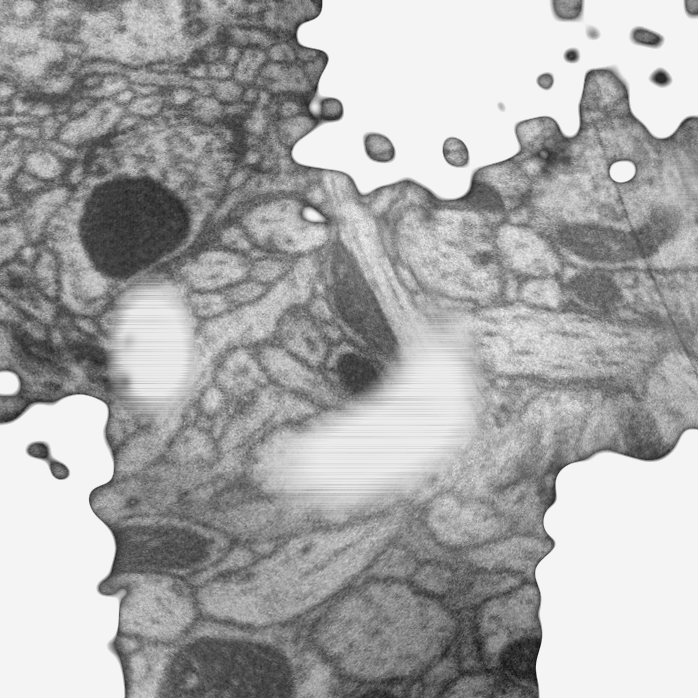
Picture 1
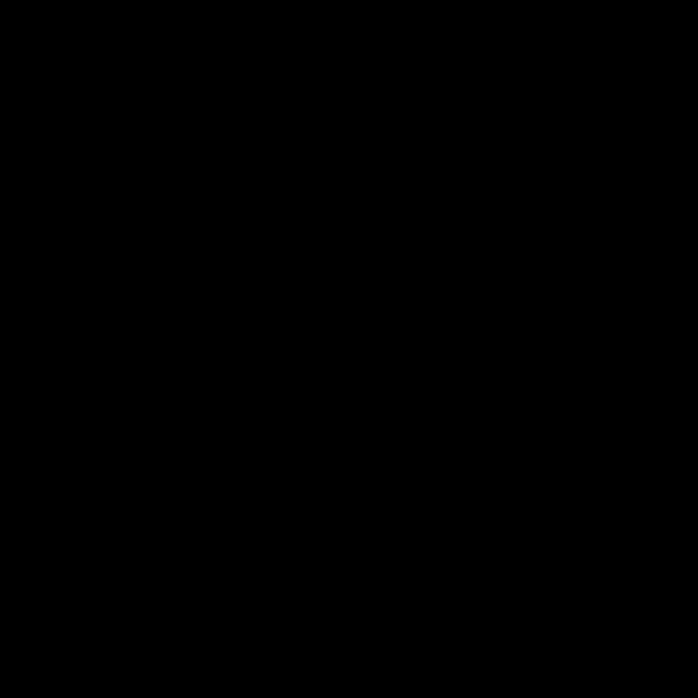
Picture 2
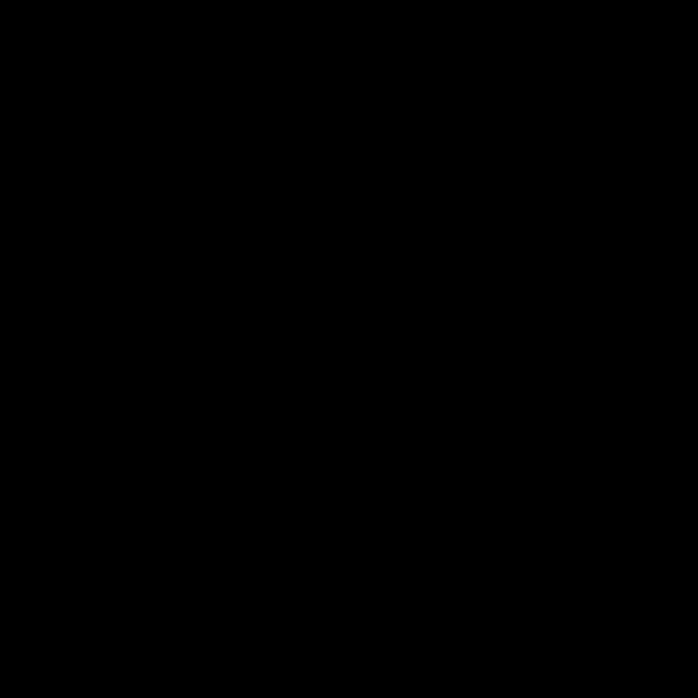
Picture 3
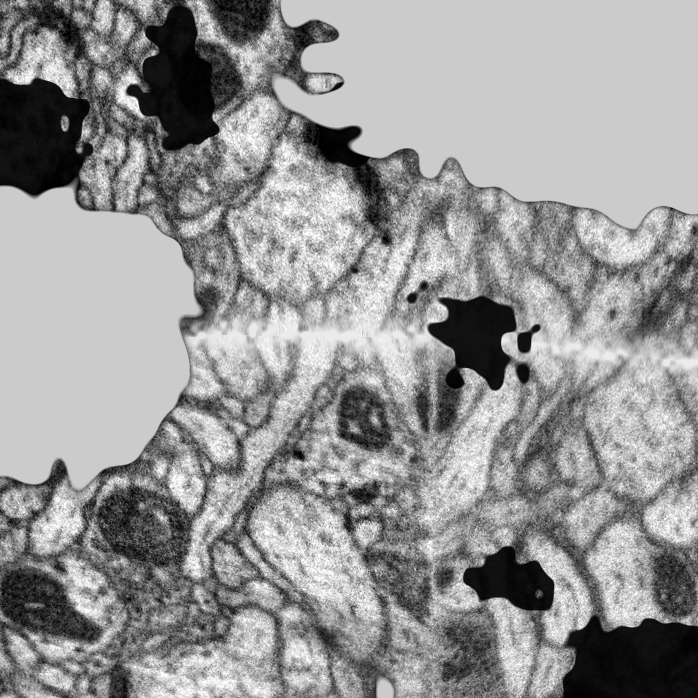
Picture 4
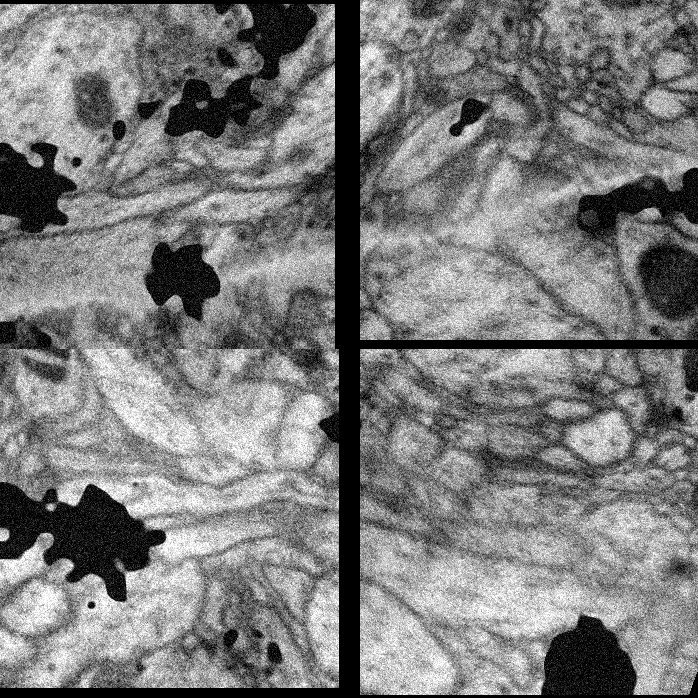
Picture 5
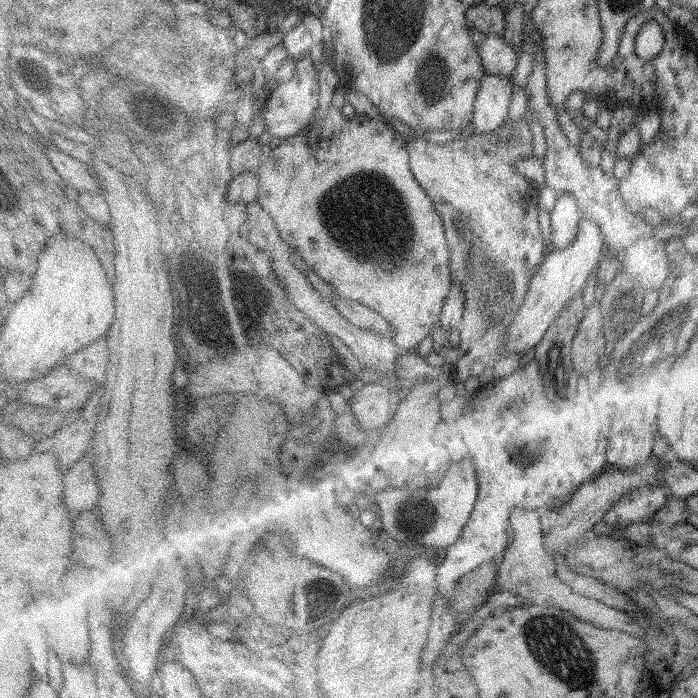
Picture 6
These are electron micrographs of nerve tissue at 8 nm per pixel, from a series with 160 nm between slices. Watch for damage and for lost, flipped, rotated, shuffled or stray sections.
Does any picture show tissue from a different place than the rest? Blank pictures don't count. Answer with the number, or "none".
none

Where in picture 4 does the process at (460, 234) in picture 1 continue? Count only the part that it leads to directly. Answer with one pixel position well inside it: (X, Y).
(307, 540)

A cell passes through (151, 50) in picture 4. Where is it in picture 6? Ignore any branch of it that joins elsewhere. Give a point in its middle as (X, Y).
(499, 57)

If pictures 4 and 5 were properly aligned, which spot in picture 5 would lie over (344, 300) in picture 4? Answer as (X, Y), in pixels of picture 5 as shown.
(377, 332)

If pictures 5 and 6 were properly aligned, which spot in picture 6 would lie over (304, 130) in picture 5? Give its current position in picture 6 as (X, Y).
(549, 443)

